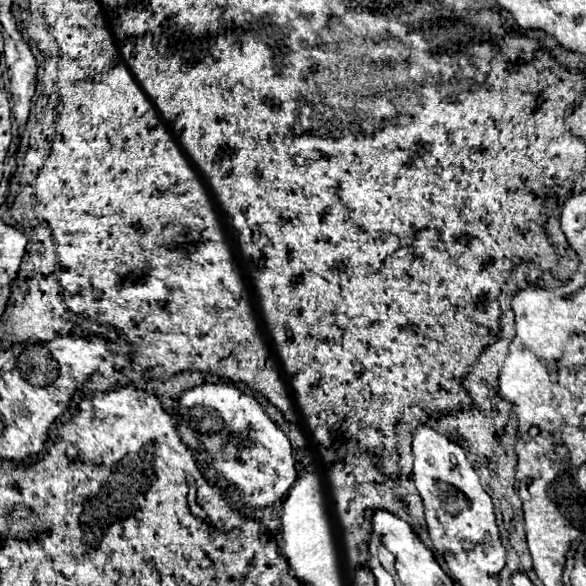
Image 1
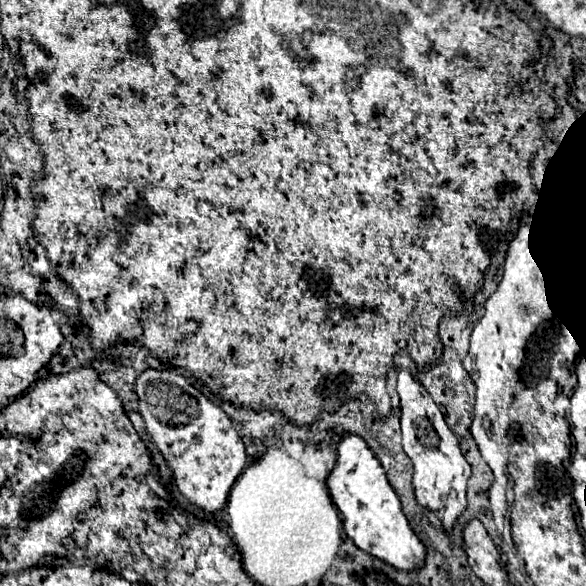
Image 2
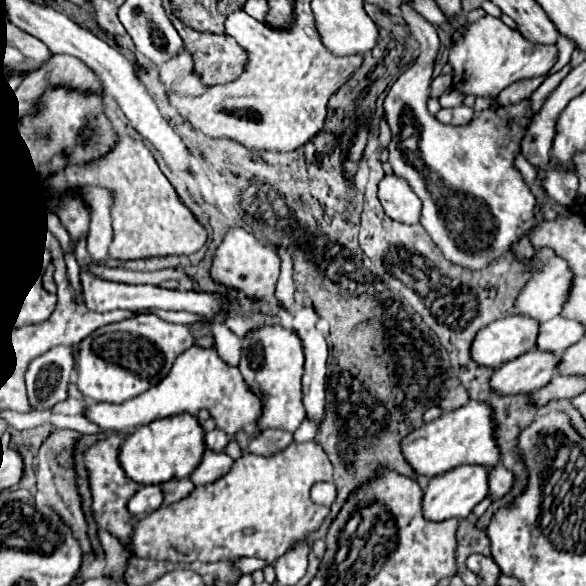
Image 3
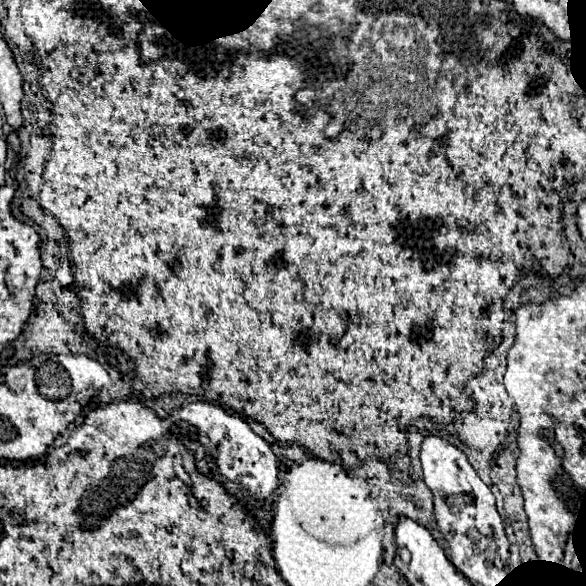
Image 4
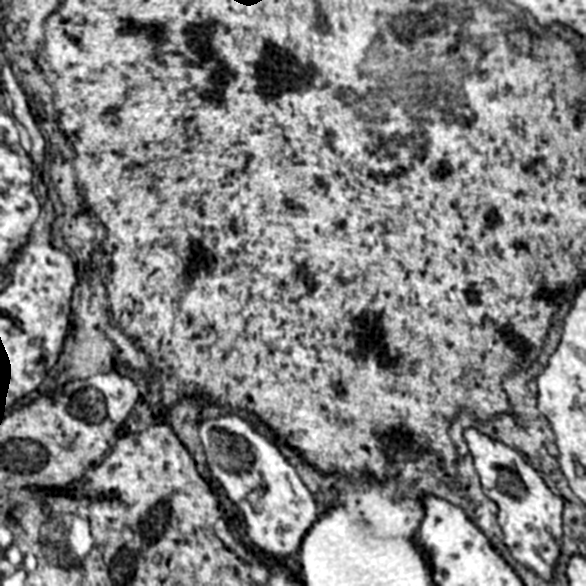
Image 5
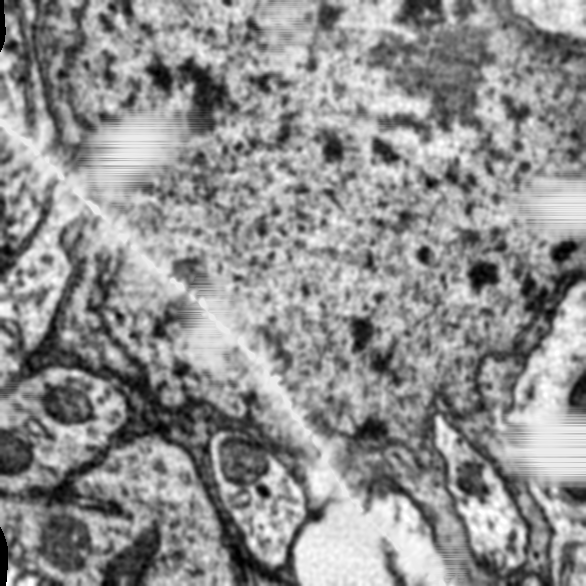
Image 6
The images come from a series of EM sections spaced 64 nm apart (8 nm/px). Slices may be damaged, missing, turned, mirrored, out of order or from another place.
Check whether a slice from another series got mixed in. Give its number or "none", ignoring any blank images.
3

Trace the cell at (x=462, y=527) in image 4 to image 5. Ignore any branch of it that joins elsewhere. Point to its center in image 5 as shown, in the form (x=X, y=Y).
(x=532, y=520)

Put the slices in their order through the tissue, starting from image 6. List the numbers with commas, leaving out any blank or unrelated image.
6, 2, 5, 1, 4

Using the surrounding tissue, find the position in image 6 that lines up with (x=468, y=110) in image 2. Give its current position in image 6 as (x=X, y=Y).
(x=535, y=170)

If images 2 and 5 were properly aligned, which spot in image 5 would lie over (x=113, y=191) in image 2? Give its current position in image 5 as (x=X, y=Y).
(x=176, y=246)

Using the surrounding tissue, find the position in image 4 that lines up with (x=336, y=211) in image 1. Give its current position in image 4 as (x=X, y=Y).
(x=359, y=204)

